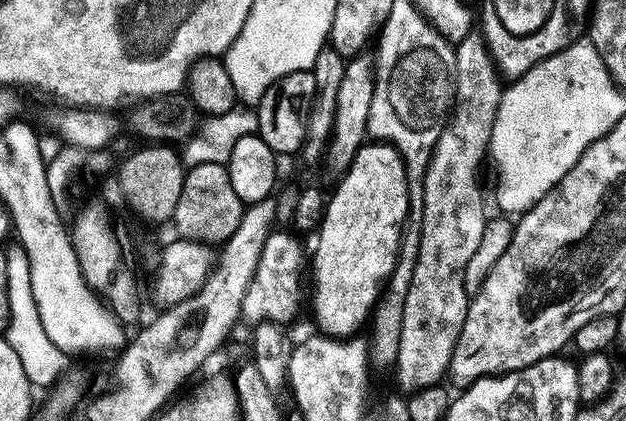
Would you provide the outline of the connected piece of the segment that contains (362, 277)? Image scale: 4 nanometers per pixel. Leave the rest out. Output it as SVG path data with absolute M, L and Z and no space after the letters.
M365 143L341 176L344 177L336 193L331 193L324 220L315 237L316 257L312 260L312 276L316 279L316 324L320 327L317 329L323 335L335 337L351 335L366 312L377 303L386 281L396 268L396 260L400 257L400 236L408 218L408 175L404 172L404 160L392 145Z

